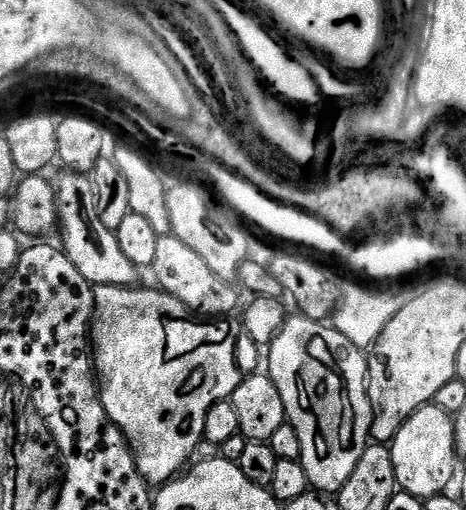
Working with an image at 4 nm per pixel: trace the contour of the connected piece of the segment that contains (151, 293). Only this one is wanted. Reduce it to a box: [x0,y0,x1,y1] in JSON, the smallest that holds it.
[92,286,260,487]

